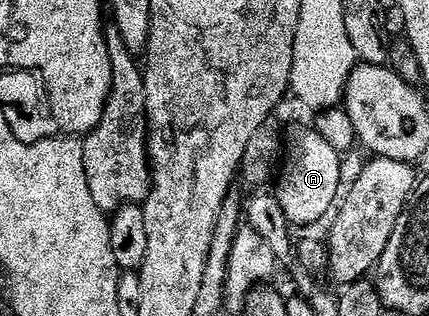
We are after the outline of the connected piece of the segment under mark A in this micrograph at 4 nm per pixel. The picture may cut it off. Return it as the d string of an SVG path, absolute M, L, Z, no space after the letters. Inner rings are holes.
M314 127L290 129L285 133L285 160L277 177L277 196L292 226L315 225L340 200L342 179L341 154L329 147ZM336 200L336 201L335 201Z

